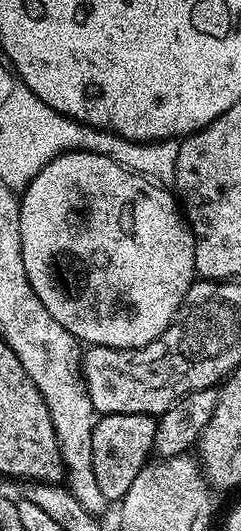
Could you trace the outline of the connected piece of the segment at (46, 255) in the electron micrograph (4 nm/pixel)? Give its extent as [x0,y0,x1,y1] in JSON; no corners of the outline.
[20,151,196,347]

